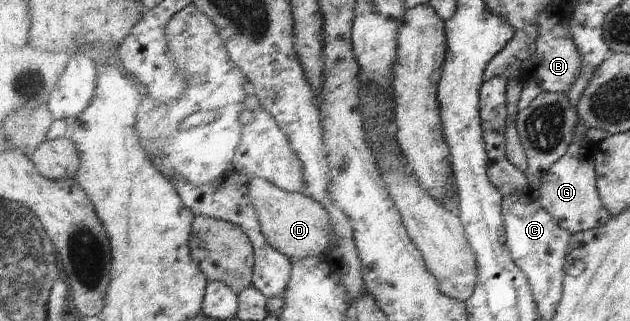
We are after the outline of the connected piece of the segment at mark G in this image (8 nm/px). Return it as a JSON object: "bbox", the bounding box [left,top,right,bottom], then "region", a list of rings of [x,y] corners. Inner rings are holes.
{"bbox":[537,122,611,233],"region":[[[579,122],[574,141],[563,158],[543,172],[542,185],[537,192],[542,198],[542,205],[559,223],[560,227],[575,233],[605,226],[611,219],[610,210],[603,204],[598,191],[598,174],[596,173],[596,154],[599,143],[586,142],[587,127]]]}

